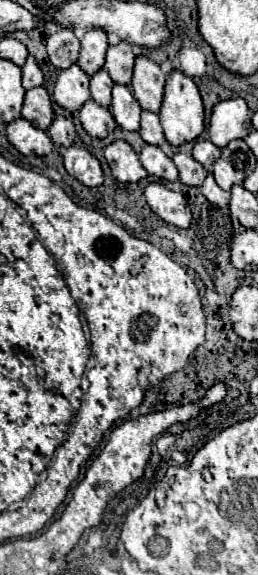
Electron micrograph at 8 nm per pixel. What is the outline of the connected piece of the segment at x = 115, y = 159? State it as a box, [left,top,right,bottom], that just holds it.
[104,140,148,184]

